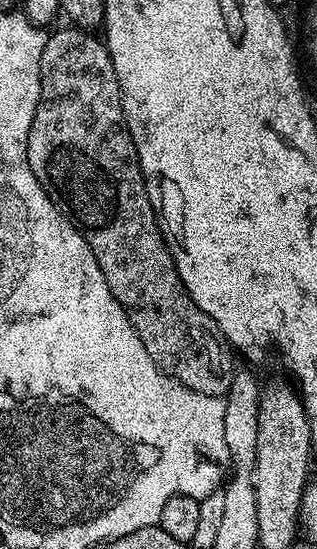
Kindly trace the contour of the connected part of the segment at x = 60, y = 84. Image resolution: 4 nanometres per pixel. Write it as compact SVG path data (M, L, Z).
M77 26L65 27L59 32L52 33L51 36L49 33L44 40L44 54L40 58L42 95L38 97L38 109L35 110L35 117L32 118L27 142L28 162L32 166L32 174L36 174L36 178L42 183L42 189L53 198L55 204L65 205L68 209L69 215L82 232L83 238L88 242L88 246L108 282L108 290L112 290L116 302L120 302L120 306L128 314L136 334L140 334L140 342L144 342L144 350L148 350L148 354L152 354L152 362L156 362L156 366L161 368L166 375L176 378L184 386L188 386L188 390L209 396L225 397L226 391L232 386L232 378L236 371L234 360L230 357L232 348L226 335L220 330L220 326L216 326L216 322L212 322L212 318L208 318L208 314L204 314L204 310L200 310L200 306L196 306L196 302L192 302L192 298L187 294L184 282L179 278L174 260L170 256L170 251L166 248L166 239L163 238L162 231L158 229L158 217L154 215L154 207L150 205L150 199L146 193L146 179L142 176L142 167L138 165L136 146L126 130L126 115L122 109L122 91L120 82L114 73L110 51L101 39L98 41L89 31Z

